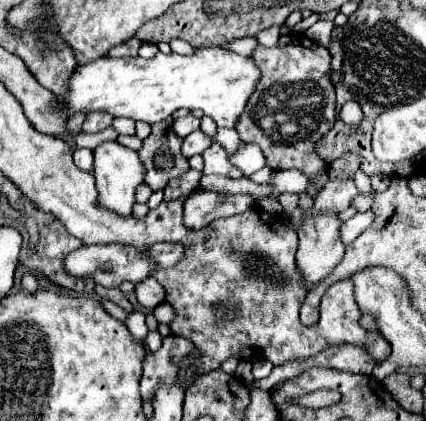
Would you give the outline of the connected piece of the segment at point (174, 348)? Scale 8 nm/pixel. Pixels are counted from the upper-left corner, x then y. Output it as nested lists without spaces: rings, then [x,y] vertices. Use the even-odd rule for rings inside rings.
[[[171,335],[163,339],[163,347],[157,353],[149,353],[143,361],[143,377],[141,377],[141,397],[149,403],[159,383],[164,381],[171,385],[177,373],[177,365],[182,358],[194,349],[192,341]]]

